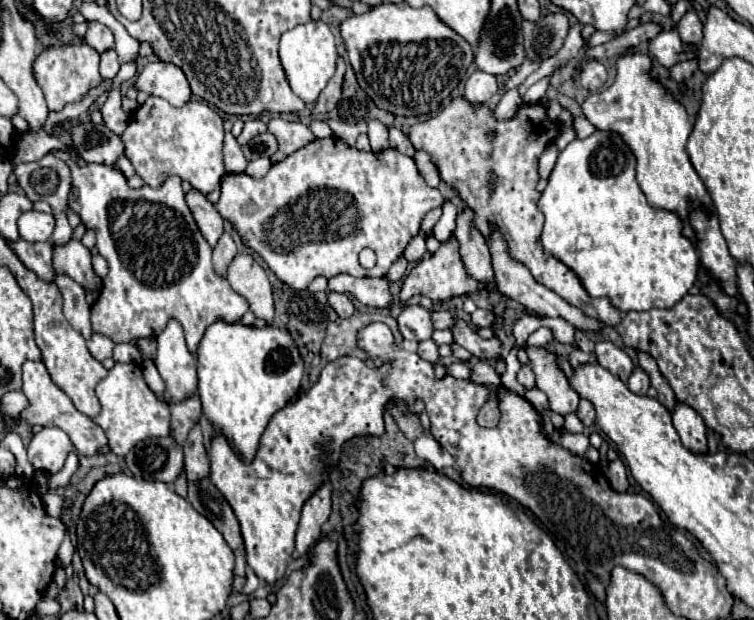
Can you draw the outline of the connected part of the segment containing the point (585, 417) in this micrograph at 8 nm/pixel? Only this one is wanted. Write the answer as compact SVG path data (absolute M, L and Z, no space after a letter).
M581 400L579 408L577 408L577 416L581 418L581 422L585 426L591 426L595 422L595 408L591 408L589 400Z

